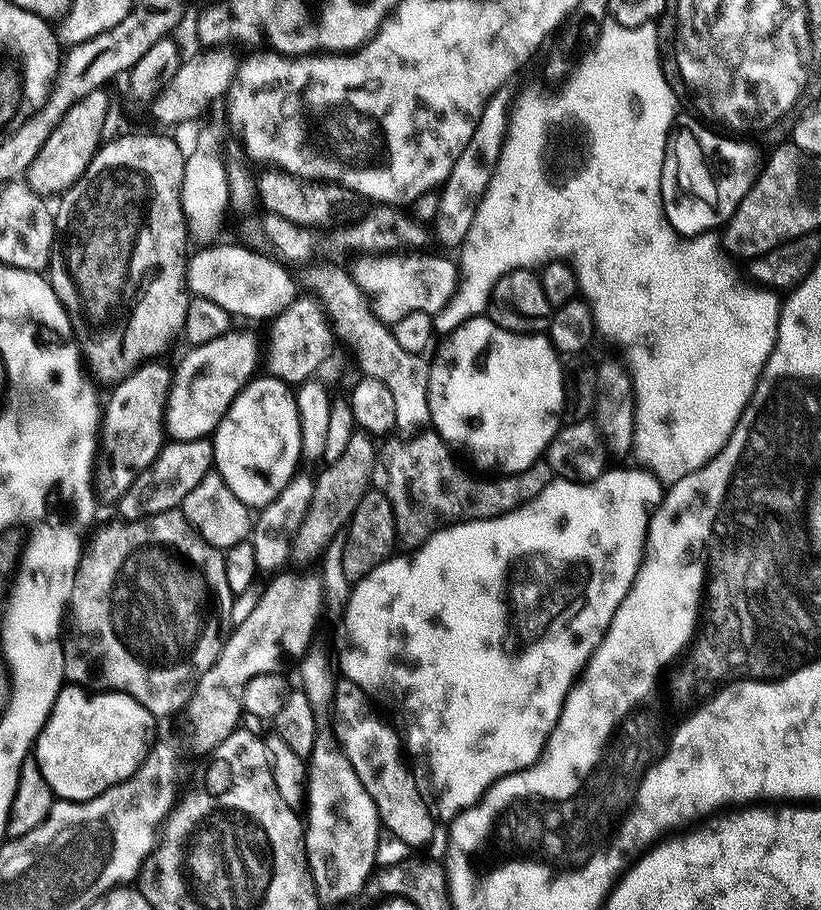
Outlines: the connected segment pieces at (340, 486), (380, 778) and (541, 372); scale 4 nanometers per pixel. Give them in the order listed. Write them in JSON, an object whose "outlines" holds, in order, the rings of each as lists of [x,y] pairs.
{"outlines":[[[[364,431],[352,433],[350,442],[346,442],[346,450],[338,454],[338,458],[327,461],[317,476],[314,476],[310,506],[292,536],[292,549],[288,555],[291,567],[296,570],[308,570],[312,563],[327,550],[336,535],[347,529],[352,512],[358,510],[358,502],[370,490],[372,482],[372,467],[376,461],[377,445],[372,445],[373,439]]],[[[347,678],[337,679],[336,689],[334,690],[334,698],[332,699],[332,710],[330,713],[330,723],[332,729],[336,731],[336,741],[340,743],[340,749],[346,754],[346,758],[350,762],[350,766],[354,766],[354,774],[358,774],[358,782],[362,782],[362,786],[366,786],[366,794],[370,794],[370,798],[374,802],[376,810],[382,810],[380,823],[385,829],[388,828],[393,837],[401,840],[409,849],[420,848],[423,844],[428,844],[432,840],[432,835],[438,827],[434,816],[426,816],[428,806],[422,806],[422,801],[418,800],[418,786],[416,779],[412,774],[406,774],[406,770],[402,770],[402,766],[398,766],[398,762],[406,762],[405,753],[402,751],[402,740],[396,737],[396,732],[387,724],[387,719],[383,715],[379,718],[370,718],[364,703],[369,700],[368,693],[362,690],[362,686],[358,686],[353,680]]],[[[481,314],[472,317],[465,324],[460,324],[447,333],[443,337],[444,340],[440,345],[435,345],[434,351],[430,356],[428,366],[428,414],[430,424],[434,431],[442,437],[449,445],[455,446],[457,449],[465,448],[468,452],[477,452],[480,456],[489,456],[494,463],[497,464],[501,473],[521,472],[536,463],[548,451],[548,444],[556,437],[557,432],[562,427],[562,419],[560,420],[560,411],[566,408],[566,384],[564,388],[564,372],[560,369],[562,363],[561,357],[555,348],[552,347],[551,340],[544,334],[521,334],[518,332],[507,332],[502,330],[493,321],[488,319],[487,315]]]]}

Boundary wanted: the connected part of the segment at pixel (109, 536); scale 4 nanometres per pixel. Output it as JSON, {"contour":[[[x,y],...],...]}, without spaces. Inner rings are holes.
{"contour":[[[180,510],[158,512],[153,516],[145,516],[143,520],[127,521],[120,518],[117,521],[117,524],[108,524],[105,528],[98,529],[99,527],[97,527],[91,533],[92,541],[89,544],[87,541],[80,558],[80,564],[76,568],[72,598],[66,605],[66,635],[62,640],[65,681],[72,686],[91,686],[96,690],[124,692],[142,706],[146,706],[146,710],[150,710],[153,718],[172,716],[175,712],[183,713],[187,709],[189,698],[192,697],[192,690],[196,686],[197,678],[206,670],[210,670],[210,666],[214,666],[222,647],[220,627],[223,626],[224,620],[226,624],[226,618],[232,615],[234,597],[226,582],[225,553],[219,548],[210,546],[210,542],[203,540],[196,532],[196,527],[186,519],[183,511]]]}

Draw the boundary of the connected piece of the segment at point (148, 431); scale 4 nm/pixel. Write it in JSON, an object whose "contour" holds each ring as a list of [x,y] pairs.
{"contour":[[[149,362],[136,369],[111,389],[112,397],[102,410],[102,423],[98,429],[98,463],[94,468],[94,492],[106,503],[115,505],[126,490],[154,462],[166,443],[164,405],[172,387],[173,373],[160,362]]]}

